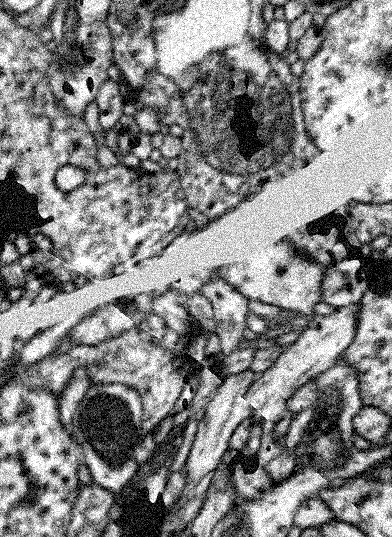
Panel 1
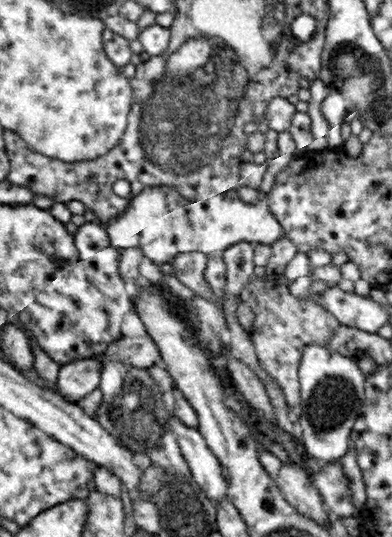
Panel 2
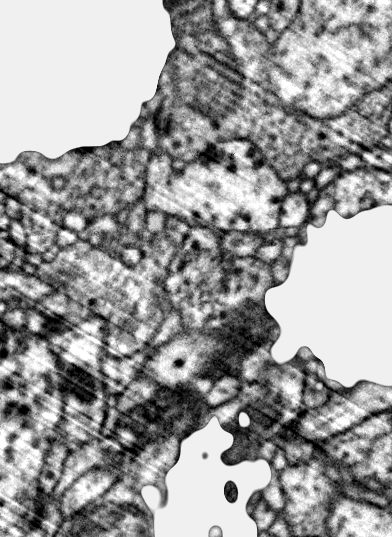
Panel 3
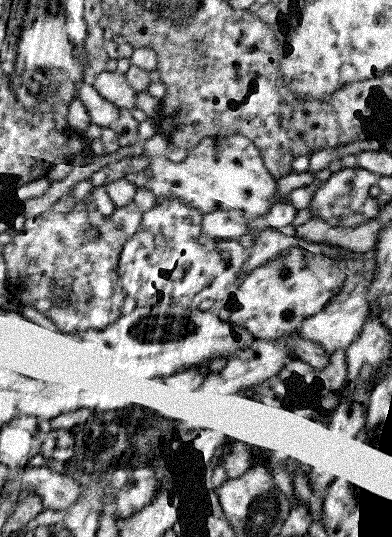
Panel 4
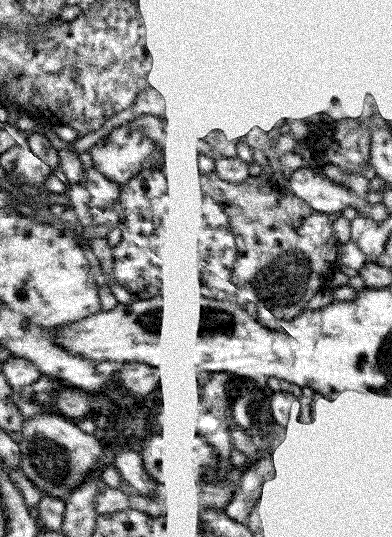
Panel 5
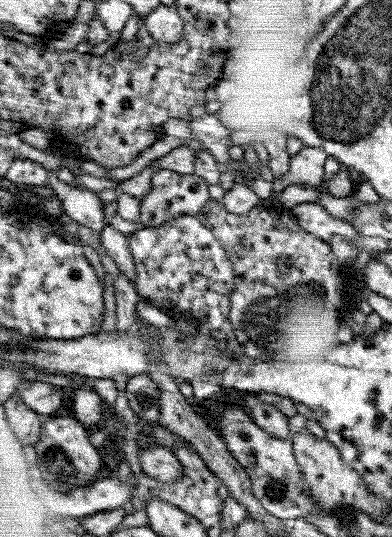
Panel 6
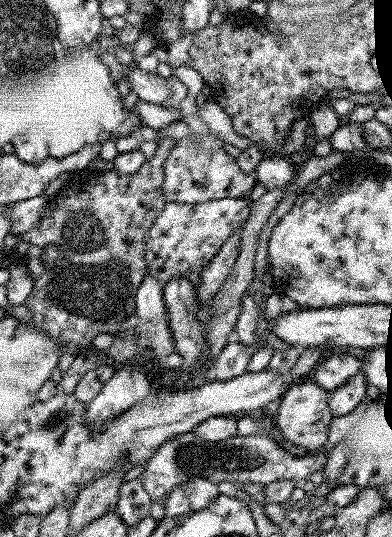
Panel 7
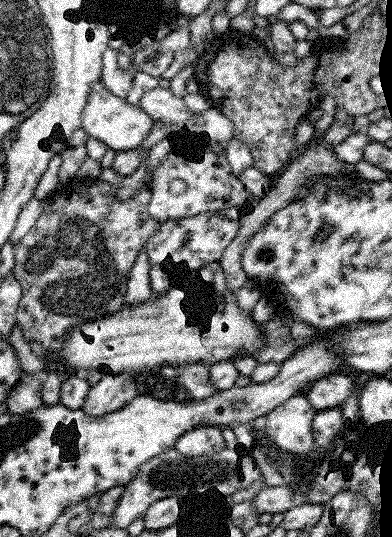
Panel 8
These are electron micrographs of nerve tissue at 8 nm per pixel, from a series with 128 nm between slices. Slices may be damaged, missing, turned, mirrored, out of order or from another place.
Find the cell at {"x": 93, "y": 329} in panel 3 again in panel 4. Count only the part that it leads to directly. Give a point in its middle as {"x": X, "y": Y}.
{"x": 17, "y": 441}

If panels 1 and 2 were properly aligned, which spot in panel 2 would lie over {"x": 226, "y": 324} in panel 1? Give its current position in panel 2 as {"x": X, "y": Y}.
{"x": 238, "y": 276}

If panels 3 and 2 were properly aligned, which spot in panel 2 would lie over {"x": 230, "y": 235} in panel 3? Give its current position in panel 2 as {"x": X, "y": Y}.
{"x": 185, "y": 256}

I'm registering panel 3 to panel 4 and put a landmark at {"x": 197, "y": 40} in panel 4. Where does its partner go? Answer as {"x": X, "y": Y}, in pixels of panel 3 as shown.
{"x": 197, "y": 50}

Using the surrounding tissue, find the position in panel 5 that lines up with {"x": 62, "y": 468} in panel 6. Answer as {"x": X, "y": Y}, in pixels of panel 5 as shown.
{"x": 45, "y": 451}

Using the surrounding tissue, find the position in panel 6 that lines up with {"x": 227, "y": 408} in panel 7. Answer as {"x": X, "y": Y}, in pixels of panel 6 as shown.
{"x": 139, "y": 439}

